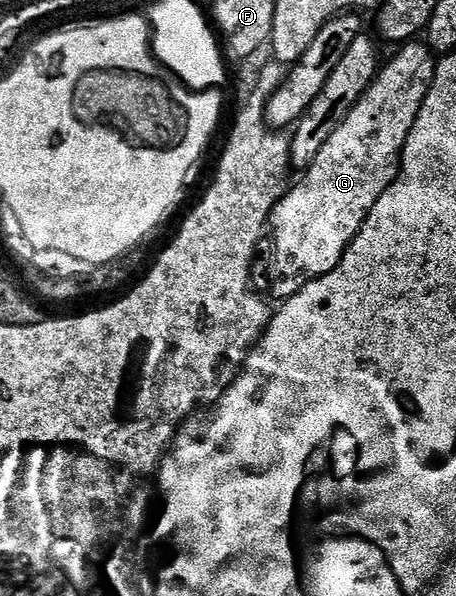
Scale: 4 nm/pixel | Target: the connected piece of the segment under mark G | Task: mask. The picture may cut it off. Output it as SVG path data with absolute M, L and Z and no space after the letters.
M406 42L390 61L381 65L380 71L366 93L352 106L352 110L332 130L332 138L320 146L320 154L311 162L309 168L301 173L302 181L295 183L287 191L286 197L275 206L270 215L269 235L274 235L274 281L270 284L270 292L278 302L288 299L292 294L304 290L308 282L316 278L324 278L344 258L344 250L356 238L360 226L368 218L372 206L380 202L384 190L392 186L402 166L404 142L408 142L408 134L420 114L420 106L428 94L430 84L434 80L436 67L435 53L425 43Z

